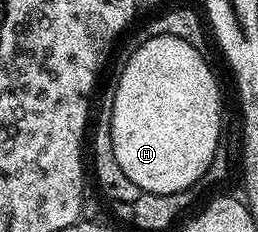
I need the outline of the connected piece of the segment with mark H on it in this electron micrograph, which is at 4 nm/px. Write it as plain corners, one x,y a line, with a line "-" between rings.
176,36
149,38
130,55
115,84
115,97
109,100
113,154
117,154
117,163
128,178
137,182
140,193
173,194
196,187
209,170
221,141
223,100
219,97
219,80
207,65
204,53

